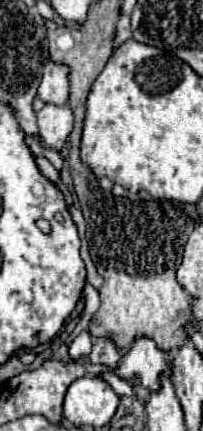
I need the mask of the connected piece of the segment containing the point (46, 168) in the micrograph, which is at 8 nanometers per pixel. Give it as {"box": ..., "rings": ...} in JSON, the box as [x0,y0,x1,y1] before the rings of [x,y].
{"box":[36,156,60,182],"rings":[[[38,156],[36,158],[36,164],[38,164],[38,168],[40,168],[40,172],[48,178],[48,180],[52,180],[52,182],[58,182],[60,180],[60,174],[58,174],[58,170],[44,158],[44,156]]]}

